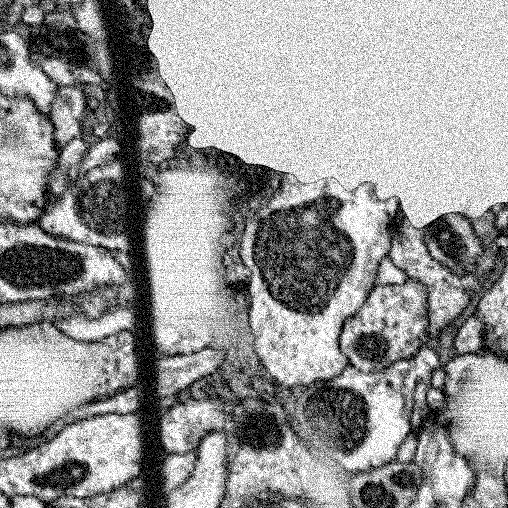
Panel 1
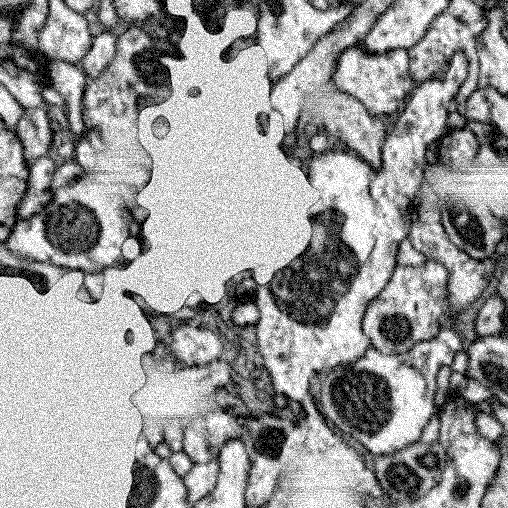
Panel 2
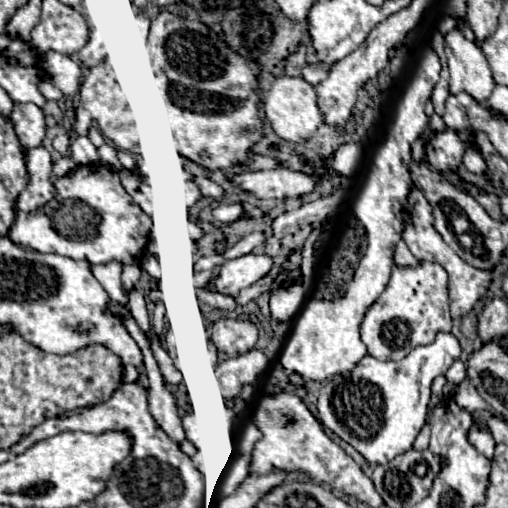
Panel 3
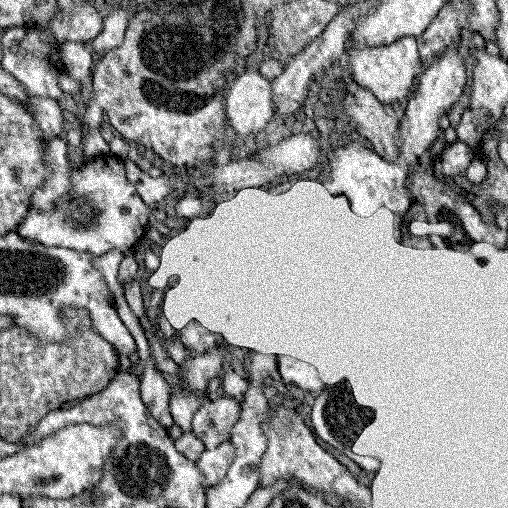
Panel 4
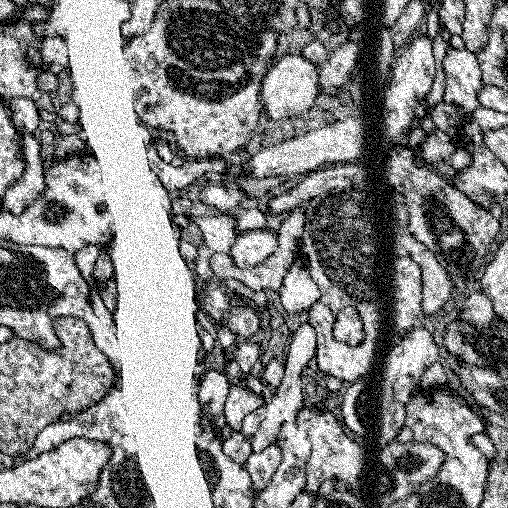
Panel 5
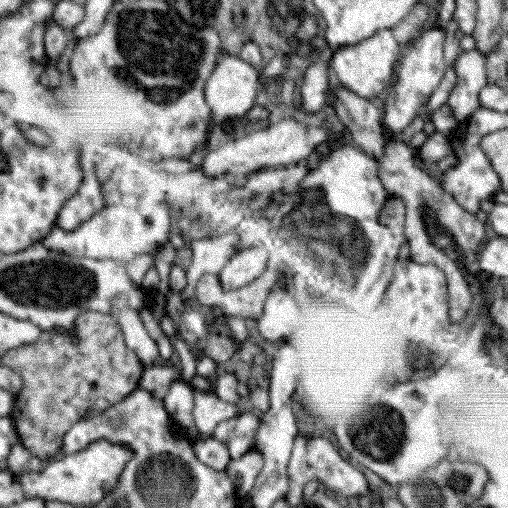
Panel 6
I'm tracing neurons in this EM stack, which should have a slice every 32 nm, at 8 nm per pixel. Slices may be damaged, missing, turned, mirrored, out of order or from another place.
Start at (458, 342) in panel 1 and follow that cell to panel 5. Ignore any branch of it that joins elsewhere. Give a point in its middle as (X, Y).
(478, 311)

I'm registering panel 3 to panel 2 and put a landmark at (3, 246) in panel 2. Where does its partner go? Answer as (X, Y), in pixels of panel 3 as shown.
(4, 237)

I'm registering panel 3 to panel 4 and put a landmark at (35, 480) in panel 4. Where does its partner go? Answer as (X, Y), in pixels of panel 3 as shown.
(27, 489)

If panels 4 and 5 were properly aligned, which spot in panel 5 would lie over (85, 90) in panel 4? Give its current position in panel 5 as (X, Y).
(62, 87)

